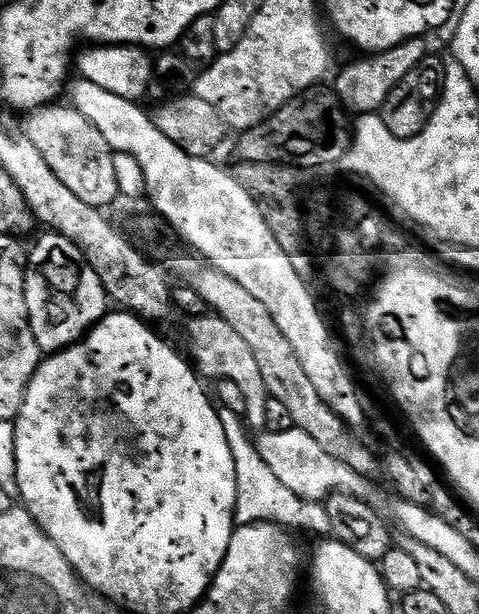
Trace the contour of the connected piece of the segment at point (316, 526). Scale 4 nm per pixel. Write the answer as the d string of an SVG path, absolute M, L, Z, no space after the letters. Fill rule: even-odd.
M251 458L251 460L236 459L234 522L238 526L279 524L281 528L287 530L299 528L302 532L311 532L312 535L318 536L317 538L326 538L332 533L332 522L328 519L325 507L321 503L305 500L292 494L292 490L288 490L288 486L284 486L284 482L280 482L280 478L276 478L276 474L272 474L268 462L257 458Z

